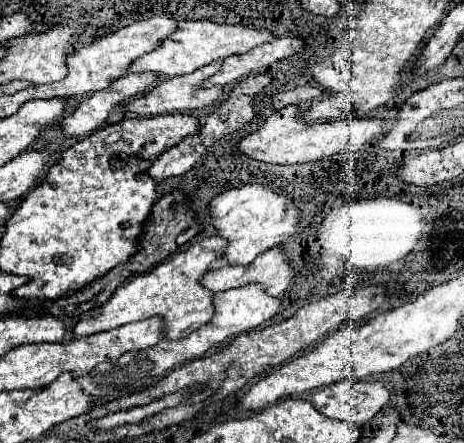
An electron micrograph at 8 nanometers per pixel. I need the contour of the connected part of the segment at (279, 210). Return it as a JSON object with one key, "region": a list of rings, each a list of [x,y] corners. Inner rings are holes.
{"region":[[[249,184],[221,192],[209,202],[207,212],[211,226],[217,230],[217,236],[227,240],[223,260],[227,260],[229,266],[249,264],[261,252],[267,252],[269,248],[289,240],[297,232],[299,222],[299,212],[293,206],[293,200],[261,184]]]}

